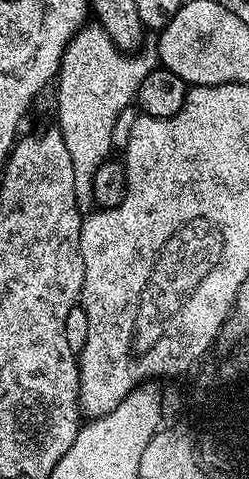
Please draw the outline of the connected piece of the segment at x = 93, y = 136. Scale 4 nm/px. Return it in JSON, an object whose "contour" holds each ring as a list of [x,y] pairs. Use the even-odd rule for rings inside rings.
{"contour":[[[87,23],[68,43],[62,56],[62,66],[58,69],[56,128],[61,131],[64,147],[68,151],[74,172],[74,196],[78,198],[78,208],[82,211],[94,205],[92,179],[111,156],[118,116],[137,98],[140,83],[152,68],[151,62],[126,61],[125,55],[98,23]]]}

